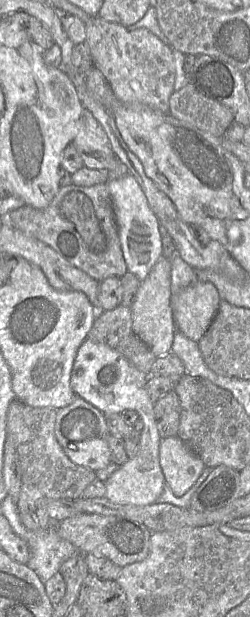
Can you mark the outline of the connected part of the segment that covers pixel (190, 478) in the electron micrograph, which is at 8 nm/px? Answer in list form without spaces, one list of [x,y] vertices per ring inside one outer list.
[[[179,437],[161,438],[159,461],[167,486],[178,497],[199,479],[206,465]]]

